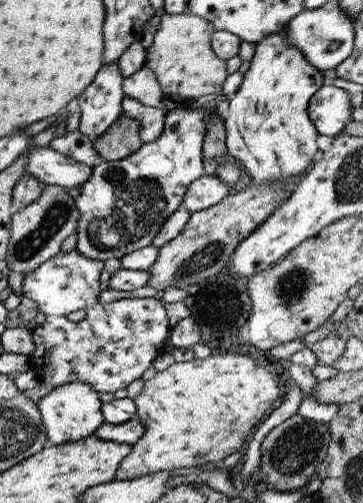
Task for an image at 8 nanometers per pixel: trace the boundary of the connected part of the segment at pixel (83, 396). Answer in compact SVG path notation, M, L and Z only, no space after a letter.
M73 381L67 385L61 385L41 397L38 405L40 414L47 433L48 445L63 445L73 443L86 437L93 436L93 433L105 424L102 413L102 402L100 394L83 381Z

